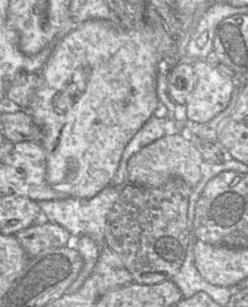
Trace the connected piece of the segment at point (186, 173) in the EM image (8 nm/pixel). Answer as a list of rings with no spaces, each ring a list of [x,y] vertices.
[[[171,131],[157,141],[143,147],[128,161],[128,182],[134,185],[159,188],[172,178],[180,178],[191,188],[201,180],[204,159],[186,132]]]

